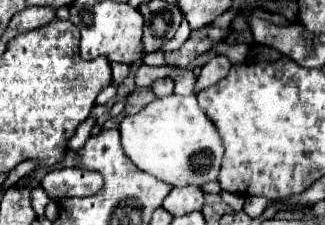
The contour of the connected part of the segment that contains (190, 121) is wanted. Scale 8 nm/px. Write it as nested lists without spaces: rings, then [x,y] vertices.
[[[196,94],[190,96],[162,96],[142,108],[134,116],[126,116],[120,122],[122,148],[128,158],[154,178],[170,186],[202,186],[218,178],[224,146],[216,126],[202,112]]]

